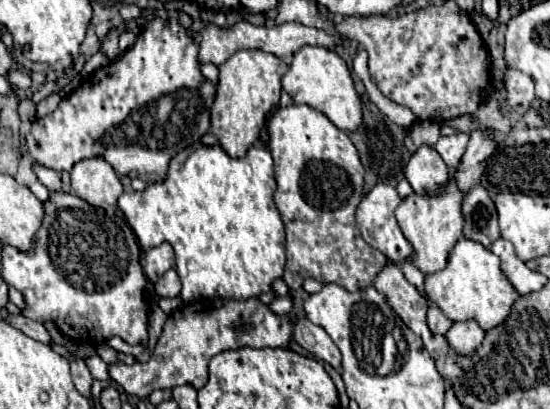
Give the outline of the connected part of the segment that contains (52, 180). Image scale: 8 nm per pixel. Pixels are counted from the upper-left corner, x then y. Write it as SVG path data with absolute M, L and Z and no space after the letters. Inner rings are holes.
M37 163L33 165L33 169L35 169L39 181L41 181L49 191L61 189L61 175L59 175L57 171L51 171L51 169L47 169L47 167L43 167L43 165L37 165Z

